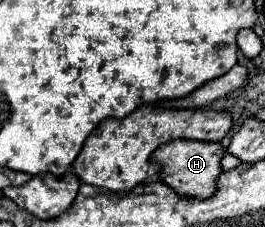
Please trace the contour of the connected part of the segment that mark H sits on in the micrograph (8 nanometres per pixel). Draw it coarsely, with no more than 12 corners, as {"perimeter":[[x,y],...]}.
{"perimeter":[[220,143],[158,147],[160,179],[178,195],[206,199],[222,173]]}

